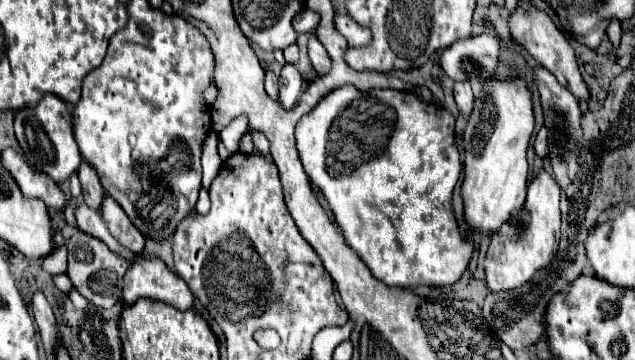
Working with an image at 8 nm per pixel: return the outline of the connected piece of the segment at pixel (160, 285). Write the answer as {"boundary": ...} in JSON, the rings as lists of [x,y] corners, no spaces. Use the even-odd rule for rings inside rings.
{"boundary":[[[158,257],[136,259],[124,275],[124,303],[132,305],[142,297],[168,303],[180,311],[190,309],[194,301],[188,285]]]}

